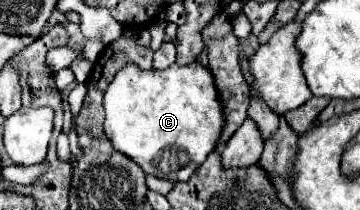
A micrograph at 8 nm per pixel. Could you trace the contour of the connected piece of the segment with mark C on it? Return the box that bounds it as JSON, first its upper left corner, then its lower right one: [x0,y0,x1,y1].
[103,62,225,182]

